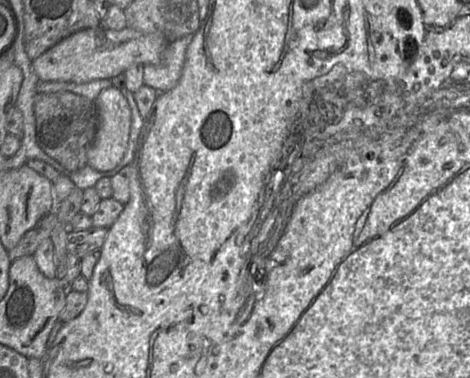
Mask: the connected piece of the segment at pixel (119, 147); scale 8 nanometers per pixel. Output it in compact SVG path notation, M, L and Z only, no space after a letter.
M116 87L102 90L94 101L98 112L98 127L87 153L87 162L94 170L105 172L114 169L126 152L132 116L127 99Z

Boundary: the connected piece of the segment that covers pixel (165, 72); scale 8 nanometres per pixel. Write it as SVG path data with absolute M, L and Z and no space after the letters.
M194 34L170 42L159 64L146 64L143 67L144 85L150 86L158 92L165 92L174 88L182 75L186 50Z

